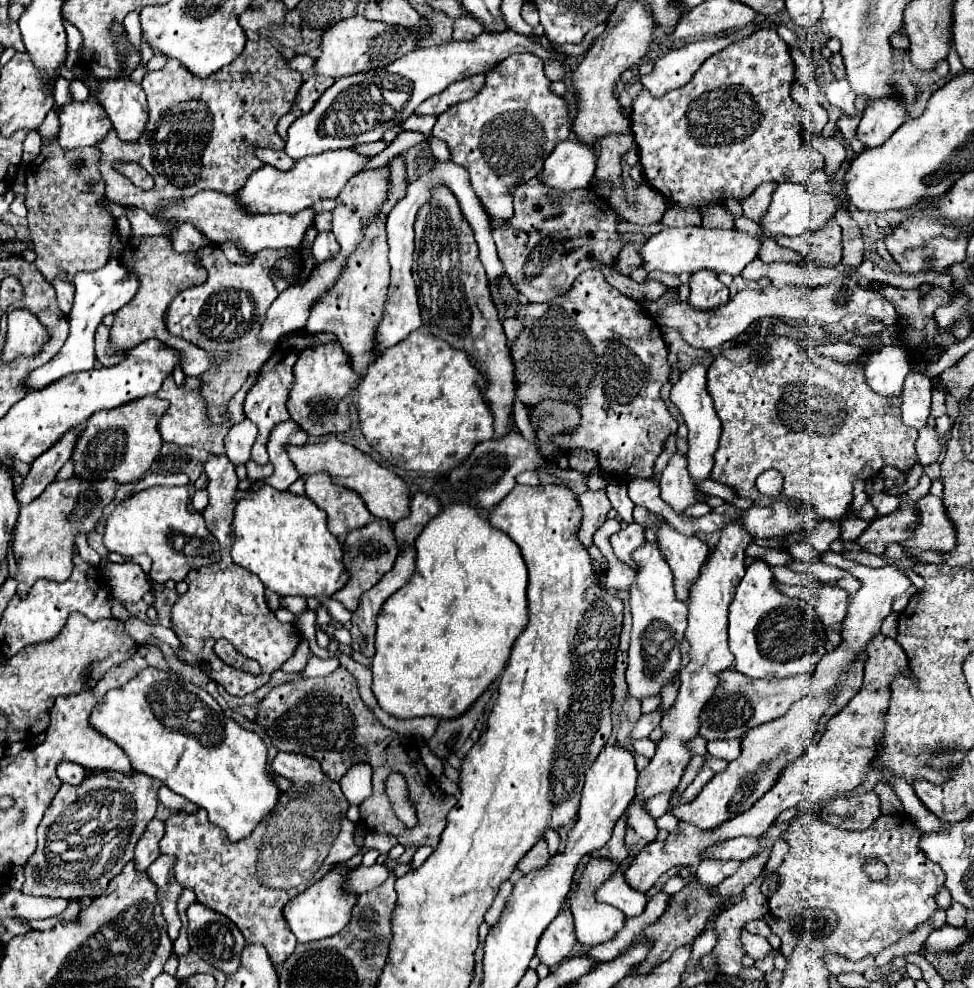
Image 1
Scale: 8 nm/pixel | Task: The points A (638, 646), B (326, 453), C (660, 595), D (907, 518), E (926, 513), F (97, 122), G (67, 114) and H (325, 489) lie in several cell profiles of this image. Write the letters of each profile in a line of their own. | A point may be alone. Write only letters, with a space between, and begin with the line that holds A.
A C
B
D
E
F G
H

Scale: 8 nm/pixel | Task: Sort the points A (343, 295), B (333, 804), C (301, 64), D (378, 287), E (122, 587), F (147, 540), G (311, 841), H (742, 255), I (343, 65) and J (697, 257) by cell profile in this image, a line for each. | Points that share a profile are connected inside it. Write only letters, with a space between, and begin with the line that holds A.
A D
B G
C
E
F
H J
I

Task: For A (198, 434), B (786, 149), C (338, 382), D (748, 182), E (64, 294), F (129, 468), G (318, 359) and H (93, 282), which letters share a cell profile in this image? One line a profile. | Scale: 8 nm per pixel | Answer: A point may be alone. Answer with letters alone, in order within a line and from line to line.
A
B D
C G
E
F
H

